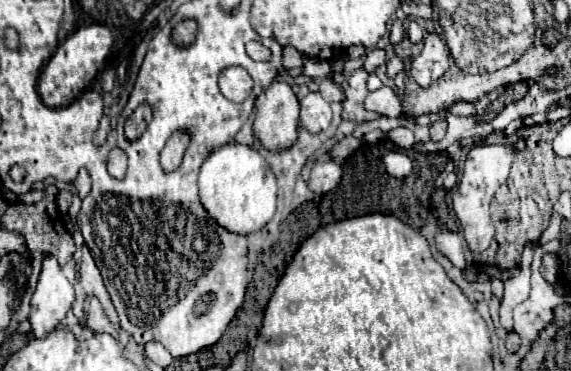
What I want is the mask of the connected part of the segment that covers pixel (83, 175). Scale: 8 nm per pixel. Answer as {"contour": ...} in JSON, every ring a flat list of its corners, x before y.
{"contour":[[80,170,78,178,74,180,74,188,76,188,76,194,80,198,86,198,88,196,88,192,90,192,90,176,88,176,86,170]]}

